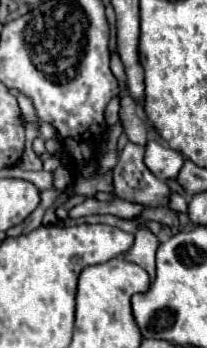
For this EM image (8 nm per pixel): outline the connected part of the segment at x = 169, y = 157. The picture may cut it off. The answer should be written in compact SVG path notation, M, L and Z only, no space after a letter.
M150 140L146 144L144 164L160 180L174 180L182 168L182 164L184 164L184 156L180 152L156 142L156 140Z

